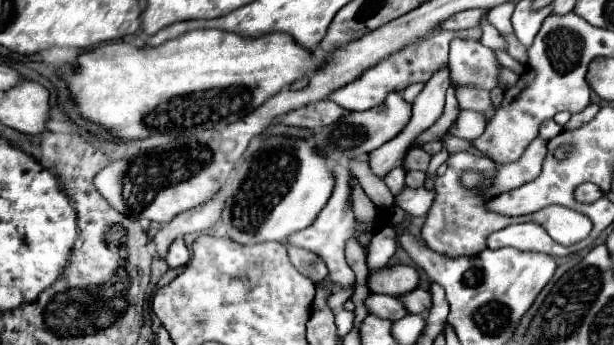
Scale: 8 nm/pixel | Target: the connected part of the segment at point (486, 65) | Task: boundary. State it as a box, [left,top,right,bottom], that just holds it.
[449,42,501,92]

